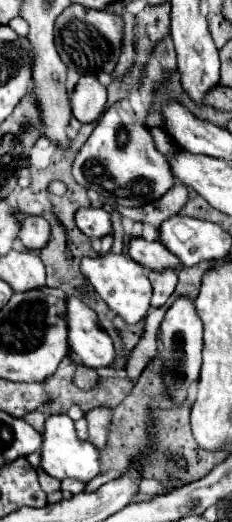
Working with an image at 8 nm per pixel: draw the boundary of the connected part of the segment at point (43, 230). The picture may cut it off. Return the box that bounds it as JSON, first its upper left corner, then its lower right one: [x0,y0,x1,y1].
[18,216,50,252]

